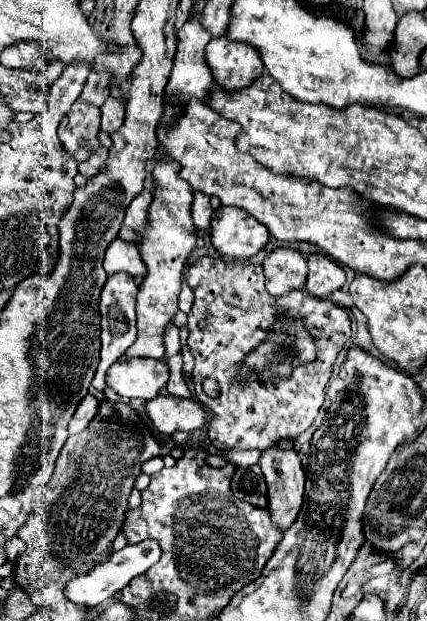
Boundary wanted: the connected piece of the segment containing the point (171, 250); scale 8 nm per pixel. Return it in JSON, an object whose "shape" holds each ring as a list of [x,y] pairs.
{"shape":[[[156,160],[152,170],[152,180],[156,184],[154,202],[150,206],[150,224],[152,230],[142,234],[140,254],[148,268],[144,282],[140,284],[138,292],[138,338],[130,350],[126,350],[126,358],[162,358],[164,348],[164,330],[172,322],[174,314],[178,312],[178,294],[182,290],[182,276],[190,252],[196,248],[196,226],[190,214],[192,190],[190,186],[178,178],[178,162],[172,160]]]}

